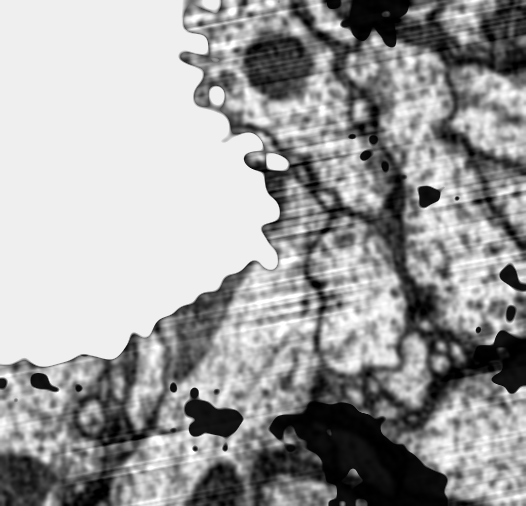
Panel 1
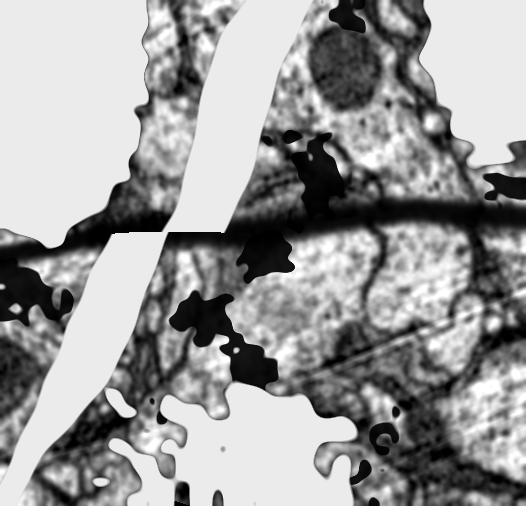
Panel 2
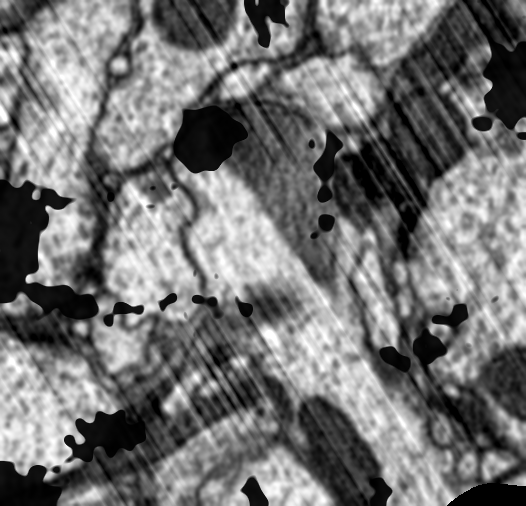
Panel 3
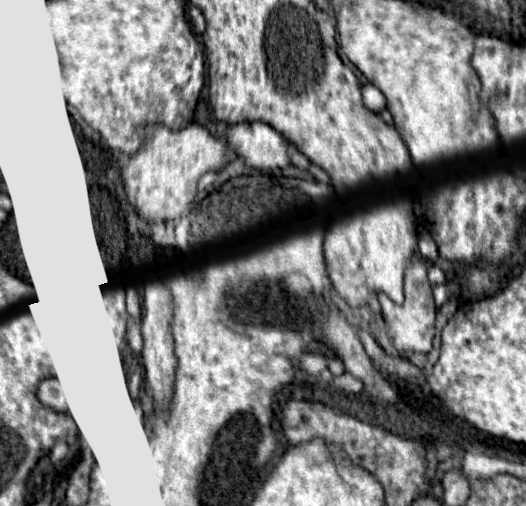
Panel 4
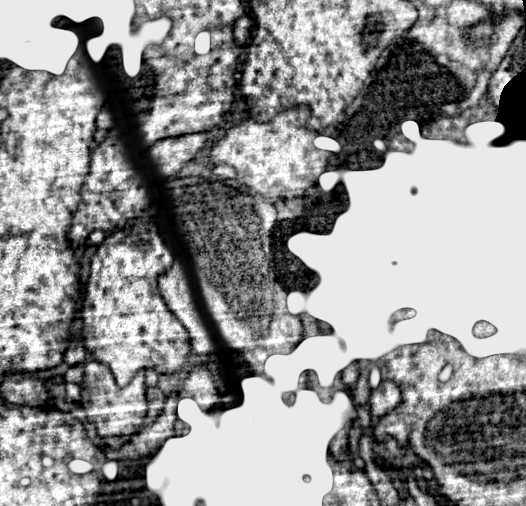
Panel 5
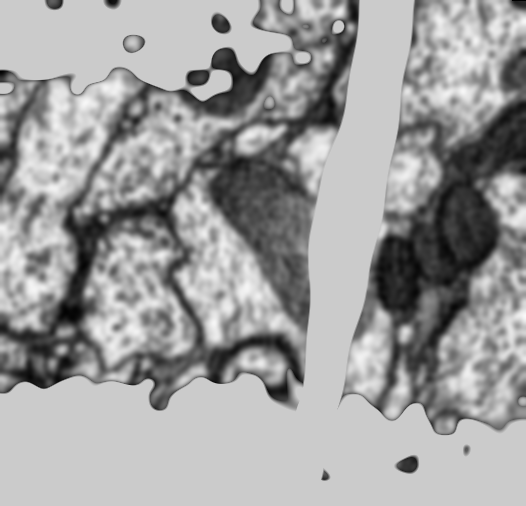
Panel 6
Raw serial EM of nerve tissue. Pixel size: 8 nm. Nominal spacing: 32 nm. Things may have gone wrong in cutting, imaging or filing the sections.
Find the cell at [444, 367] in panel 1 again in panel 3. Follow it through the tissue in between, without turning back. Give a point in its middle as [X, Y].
[81, 328]

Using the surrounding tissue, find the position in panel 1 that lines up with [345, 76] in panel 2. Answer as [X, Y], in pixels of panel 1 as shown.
[278, 74]

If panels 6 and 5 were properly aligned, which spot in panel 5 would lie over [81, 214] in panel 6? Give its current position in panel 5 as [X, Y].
[75, 236]

